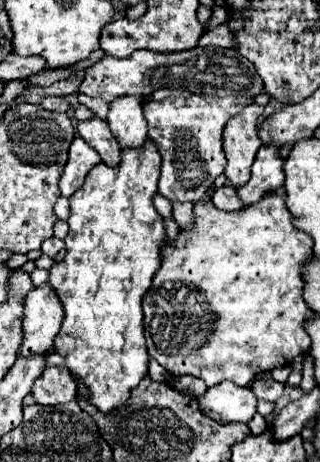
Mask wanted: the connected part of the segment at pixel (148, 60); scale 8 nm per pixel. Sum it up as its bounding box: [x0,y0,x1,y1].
[79,46,263,102]

